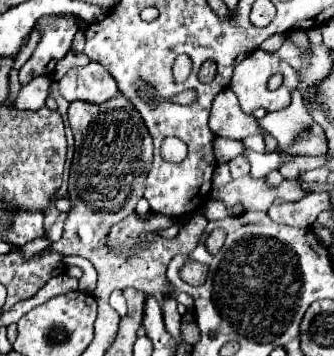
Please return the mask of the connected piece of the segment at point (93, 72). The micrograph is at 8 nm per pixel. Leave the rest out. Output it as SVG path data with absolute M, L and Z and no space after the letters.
M89 62L83 68L71 68L59 80L59 92L67 102L85 100L85 102L101 104L117 96L119 90L113 76L103 64Z

